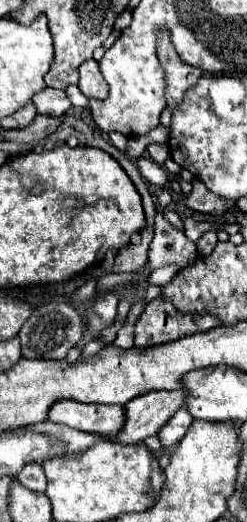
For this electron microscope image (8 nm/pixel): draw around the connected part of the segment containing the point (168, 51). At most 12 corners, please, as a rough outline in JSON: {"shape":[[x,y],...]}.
{"shape":[[165,29],[157,33],[157,55],[165,69],[167,107],[161,123],[169,125],[185,91],[203,71],[179,61]]}

